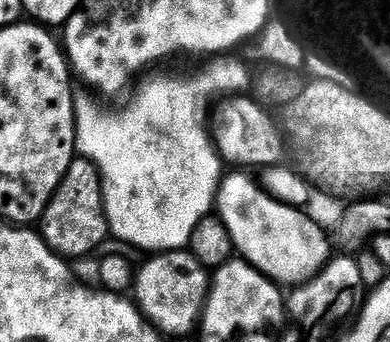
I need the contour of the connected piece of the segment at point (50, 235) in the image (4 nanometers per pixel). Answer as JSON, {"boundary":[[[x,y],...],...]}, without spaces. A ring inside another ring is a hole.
{"boundary":[[[81,156],[75,157],[64,180],[60,180],[60,188],[56,188],[48,208],[42,213],[40,233],[51,250],[67,260],[92,253],[108,238],[110,225],[106,222],[106,209],[102,199],[102,173],[94,162]]]}

